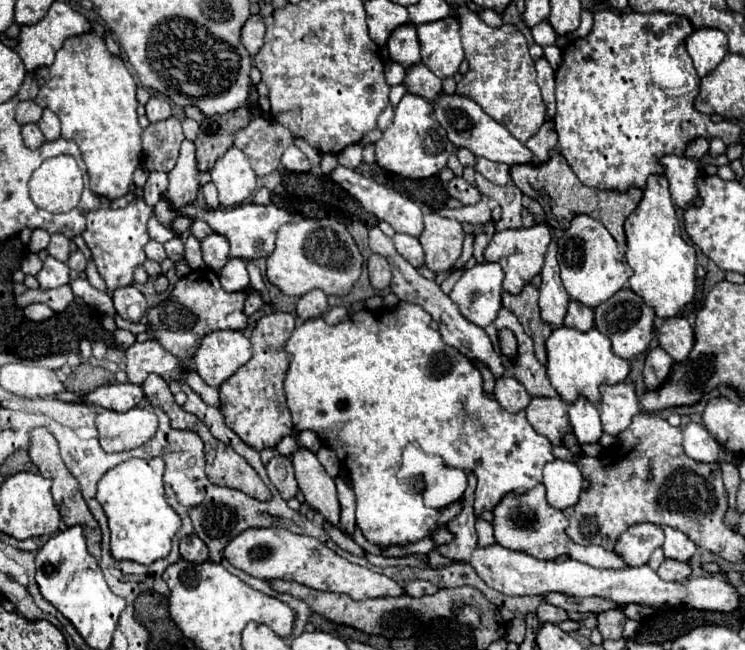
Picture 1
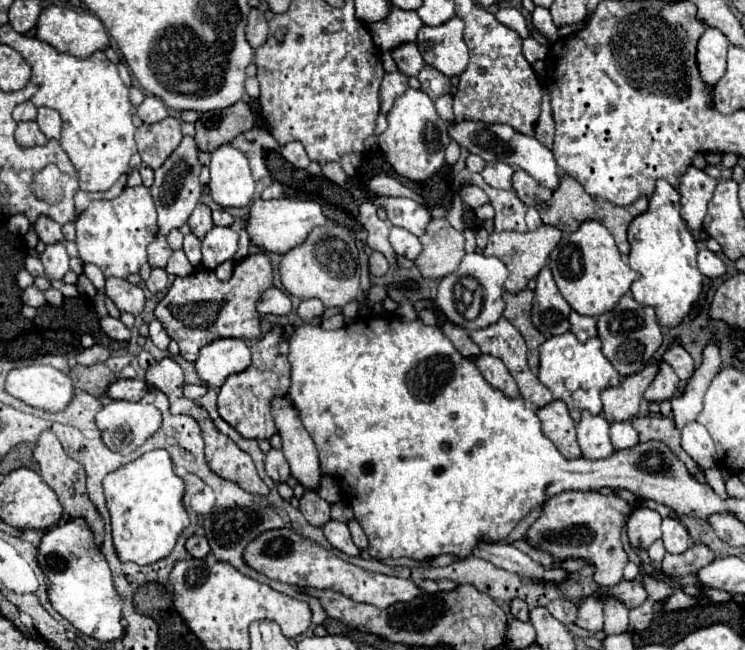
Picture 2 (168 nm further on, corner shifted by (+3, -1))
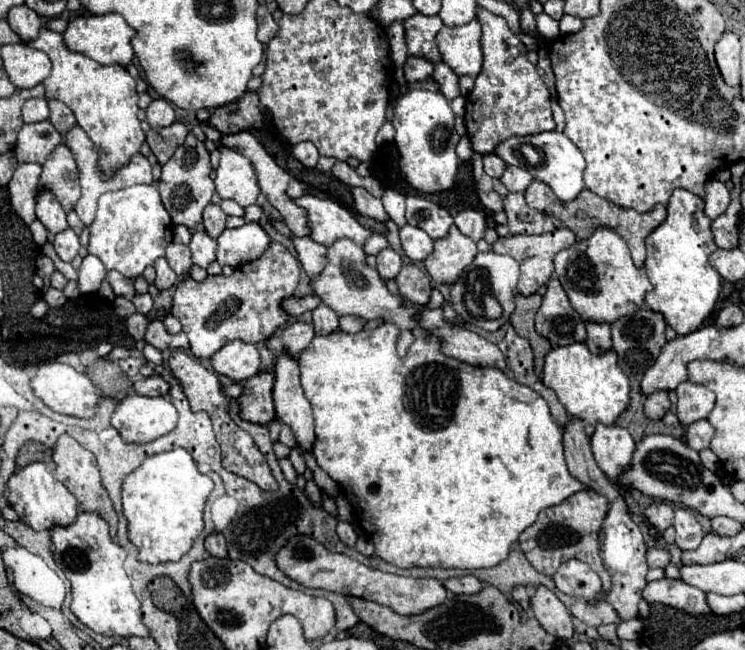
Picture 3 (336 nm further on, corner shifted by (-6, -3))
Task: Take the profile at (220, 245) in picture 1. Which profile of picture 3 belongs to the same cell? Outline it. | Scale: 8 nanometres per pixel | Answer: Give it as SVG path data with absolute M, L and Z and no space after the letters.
M245 223L237 229L225 229L217 237L217 263L237 267L263 255L269 245L269 235L259 223Z

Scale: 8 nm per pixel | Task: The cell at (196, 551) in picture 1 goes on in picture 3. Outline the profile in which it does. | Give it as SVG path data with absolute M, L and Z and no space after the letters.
M211 533L205 539L205 549L213 557L227 557L227 547L225 547L225 537L221 533Z

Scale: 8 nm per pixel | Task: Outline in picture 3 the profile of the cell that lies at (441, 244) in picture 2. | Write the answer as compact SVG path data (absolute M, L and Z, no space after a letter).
M455 225L449 233L435 241L433 253L425 259L425 269L435 283L455 283L461 271L477 255L477 245L473 239L463 235Z

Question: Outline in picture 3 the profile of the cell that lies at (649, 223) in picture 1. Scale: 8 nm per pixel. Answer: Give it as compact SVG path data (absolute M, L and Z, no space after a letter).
M675 189L667 203L667 219L645 239L645 273L653 285L645 303L653 311L663 313L677 335L693 333L713 311L721 291L721 277L707 263L707 257L717 249L709 225L711 221L703 213L703 199L685 189Z

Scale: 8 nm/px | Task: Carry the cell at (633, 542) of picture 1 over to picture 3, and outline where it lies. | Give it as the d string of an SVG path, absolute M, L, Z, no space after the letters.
M651 503L645 509L645 519L657 529L657 531L665 531L667 527L673 525L673 507L667 503Z

